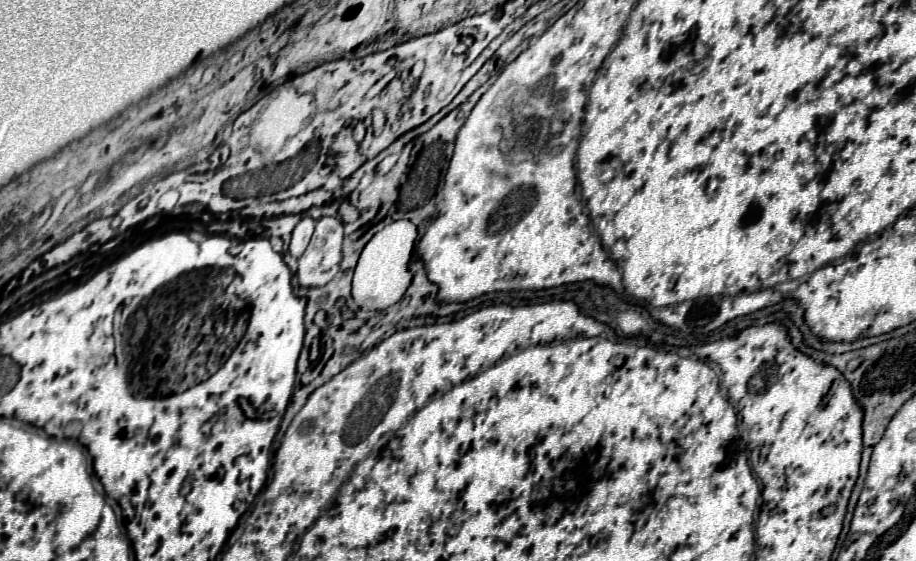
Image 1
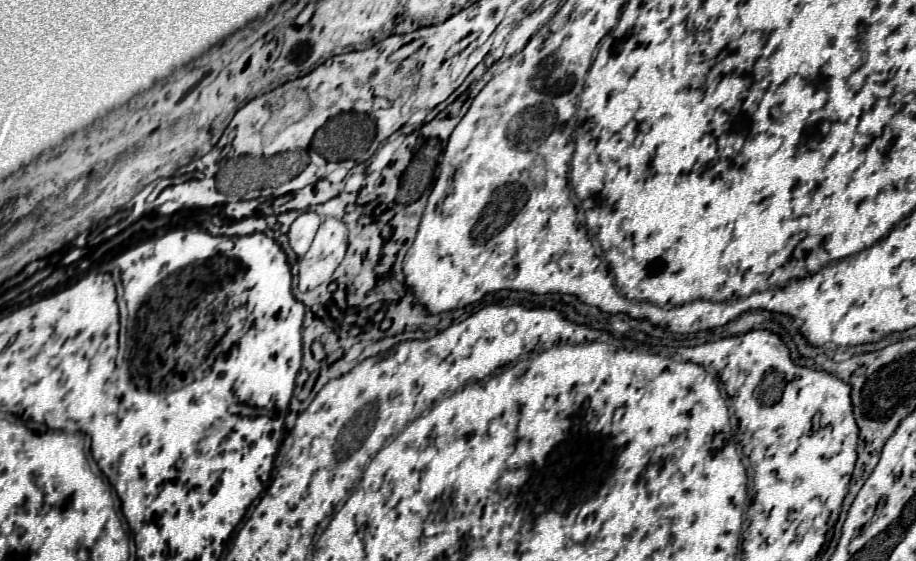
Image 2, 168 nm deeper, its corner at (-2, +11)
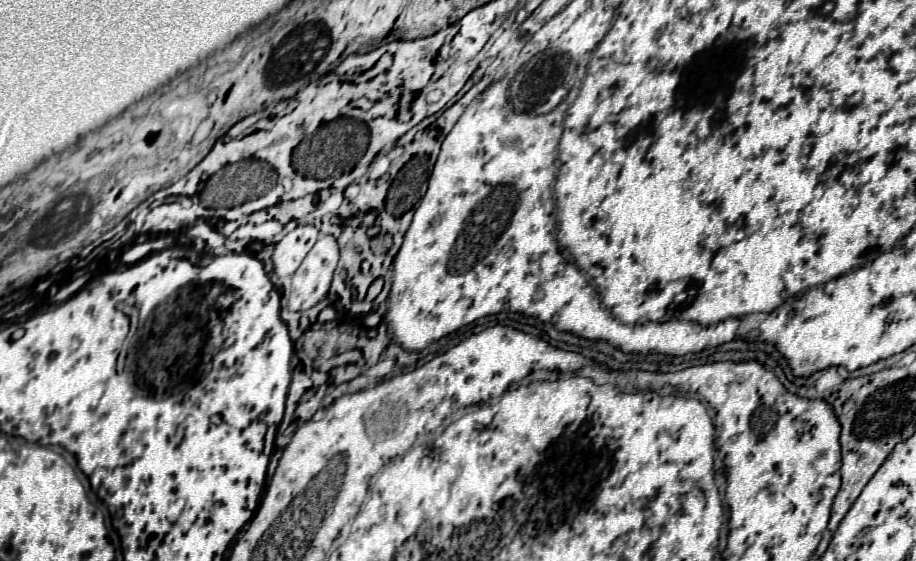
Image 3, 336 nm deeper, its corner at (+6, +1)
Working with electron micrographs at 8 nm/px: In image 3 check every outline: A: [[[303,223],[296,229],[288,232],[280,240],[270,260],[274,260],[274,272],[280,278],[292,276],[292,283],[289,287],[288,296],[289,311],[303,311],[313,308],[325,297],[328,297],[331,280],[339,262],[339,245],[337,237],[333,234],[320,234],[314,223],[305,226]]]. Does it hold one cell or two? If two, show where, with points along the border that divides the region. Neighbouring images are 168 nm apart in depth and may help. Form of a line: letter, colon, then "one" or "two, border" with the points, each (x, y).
A: two, border (320, 234), (306, 255), (292, 275)

